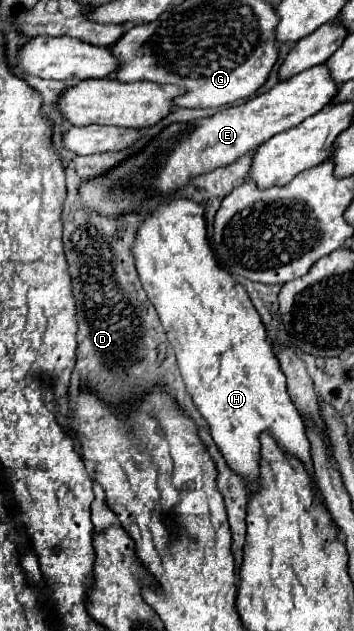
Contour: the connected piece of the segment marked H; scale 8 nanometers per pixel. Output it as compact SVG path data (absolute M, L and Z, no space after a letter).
M188 198L160 202L158 208L142 220L132 246L132 254L136 260L136 270L142 288L146 290L148 300L154 304L160 316L168 342L174 346L186 390L190 392L200 414L210 424L212 438L218 444L230 468L246 478L246 486L250 490L256 490L260 434L268 430L276 438L276 442L290 452L290 456L300 458L306 464L308 472L314 474L304 422L286 392L286 376L278 366L270 342L266 342L266 330L244 286L234 282L232 276L218 266L212 254L206 234L204 206Z

